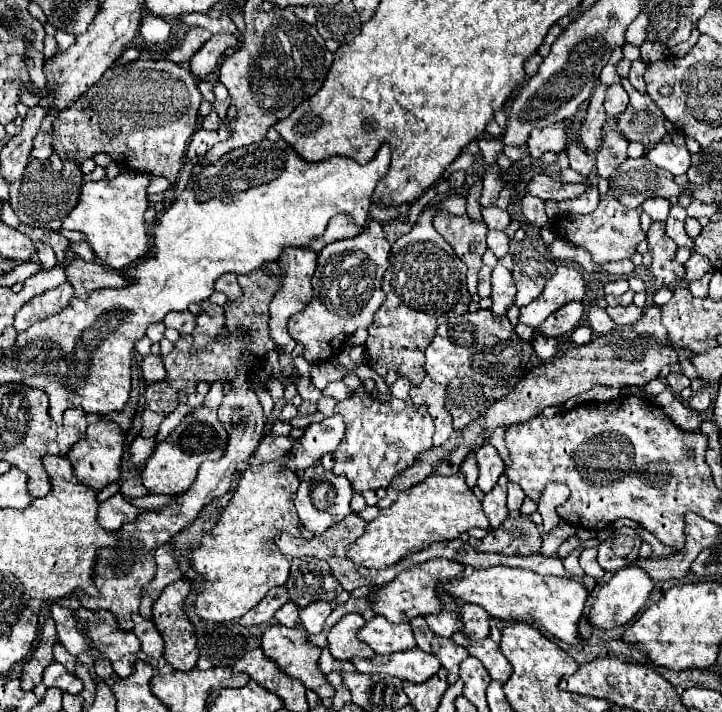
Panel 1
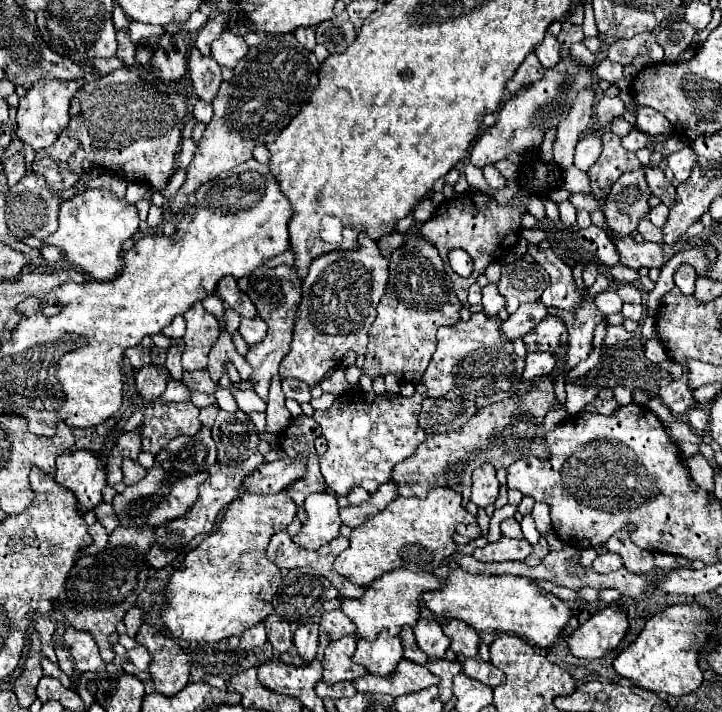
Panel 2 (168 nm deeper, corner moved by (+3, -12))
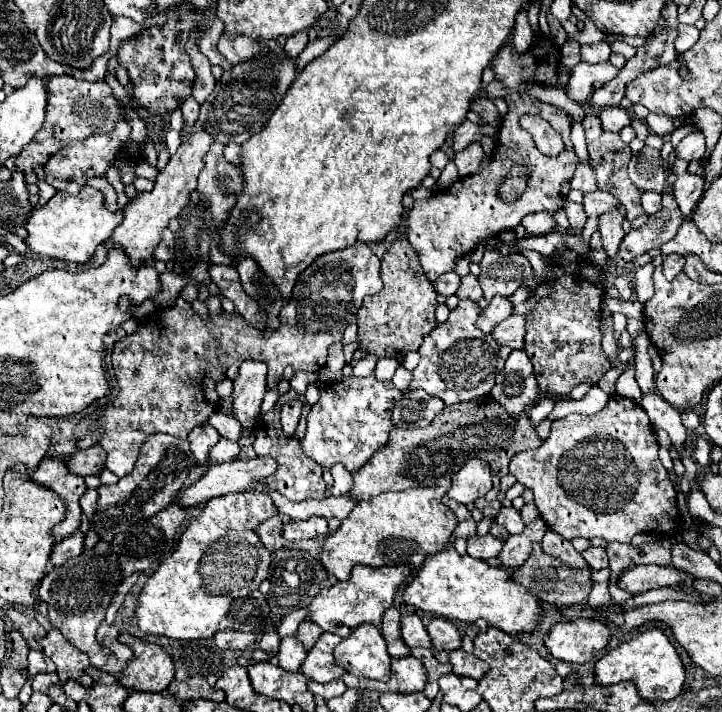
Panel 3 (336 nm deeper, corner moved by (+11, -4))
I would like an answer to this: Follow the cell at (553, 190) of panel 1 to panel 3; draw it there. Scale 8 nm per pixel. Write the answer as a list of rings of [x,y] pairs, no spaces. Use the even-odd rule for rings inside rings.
[[[600,190],[584,194],[584,202],[582,204],[584,204],[588,216],[600,216],[606,210],[618,208],[618,200],[612,198],[612,194],[606,194],[606,192],[600,192]]]

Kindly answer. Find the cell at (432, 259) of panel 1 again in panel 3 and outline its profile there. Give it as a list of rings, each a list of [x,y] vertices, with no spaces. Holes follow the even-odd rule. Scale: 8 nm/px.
[[[398,238],[388,252],[382,258],[382,270],[380,270],[384,288],[382,292],[378,292],[376,296],[368,296],[368,300],[364,302],[364,308],[360,308],[358,312],[358,350],[356,356],[362,356],[362,352],[366,354],[374,354],[378,358],[396,358],[396,360],[404,360],[404,356],[412,350],[418,350],[424,336],[428,332],[432,332],[436,328],[436,306],[438,306],[438,292],[434,288],[434,284],[424,276],[424,270],[420,268],[420,262],[416,260],[416,250],[412,250],[412,244],[408,244],[406,238]]]

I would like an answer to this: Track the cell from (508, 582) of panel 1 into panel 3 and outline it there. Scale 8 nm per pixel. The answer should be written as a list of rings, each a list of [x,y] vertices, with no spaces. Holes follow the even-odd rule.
[[[444,548],[424,560],[418,576],[406,586],[404,600],[432,616],[444,616],[452,622],[486,620],[490,626],[496,626],[510,636],[532,632],[544,616],[540,600],[532,592],[526,592],[522,584],[514,584],[510,572],[492,568],[470,556],[458,556],[454,548]]]

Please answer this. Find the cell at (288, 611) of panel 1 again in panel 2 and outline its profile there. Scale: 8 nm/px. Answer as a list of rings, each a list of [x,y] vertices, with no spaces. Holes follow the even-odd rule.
[[[272,614],[268,616],[266,624],[266,632],[268,632],[268,642],[272,644],[272,648],[280,654],[288,652],[292,648],[292,630],[290,624],[286,620],[280,620],[280,616]]]

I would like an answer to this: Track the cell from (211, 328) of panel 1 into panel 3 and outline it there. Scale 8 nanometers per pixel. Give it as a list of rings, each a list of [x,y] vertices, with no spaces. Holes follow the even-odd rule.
[[[356,242],[354,246],[344,248],[340,252],[320,256],[298,276],[290,300],[280,310],[280,328],[268,330],[264,332],[264,336],[244,318],[240,318],[240,312],[224,312],[220,316],[214,316],[210,322],[204,322],[190,302],[178,298],[172,304],[172,308],[162,310],[158,318],[152,316],[150,320],[142,322],[134,334],[128,334],[112,348],[112,366],[116,372],[120,392],[114,404],[98,418],[98,424],[102,422],[106,428],[102,440],[98,442],[108,454],[106,468],[122,478],[128,472],[132,472],[140,456],[140,444],[144,444],[144,440],[148,440],[148,436],[152,436],[154,432],[186,438],[194,426],[204,424],[208,416],[218,408],[214,384],[224,378],[230,364],[240,364],[246,358],[266,362],[268,388],[274,388],[278,384],[278,380],[282,378],[282,370],[286,366],[304,372],[320,372],[326,364],[330,344],[340,342],[344,326],[354,324],[358,320],[358,310],[362,308],[364,296],[376,294],[380,292],[380,288],[382,288],[380,268],[370,268],[368,244]]]

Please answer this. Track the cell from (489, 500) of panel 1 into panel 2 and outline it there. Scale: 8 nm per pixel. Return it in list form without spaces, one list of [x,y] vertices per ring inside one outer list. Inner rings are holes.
[[[514,518],[502,522],[502,534],[508,536],[508,538],[524,538],[524,534],[520,530],[520,524]]]

